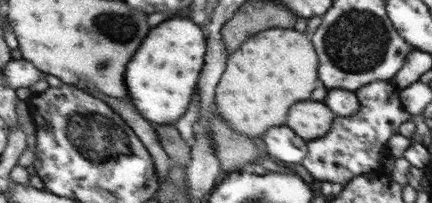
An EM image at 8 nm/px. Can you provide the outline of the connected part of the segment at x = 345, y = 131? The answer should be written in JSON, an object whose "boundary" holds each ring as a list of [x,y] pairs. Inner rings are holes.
{"boundary":[[[383,80],[365,84],[365,87],[354,92],[359,101],[359,110],[353,116],[333,120],[332,127],[324,136],[306,142],[306,154],[301,166],[309,172],[307,176],[312,182],[329,182],[338,187],[379,166],[379,156],[375,154],[381,154],[389,136],[397,135],[400,124],[411,122],[413,118],[400,104],[399,92],[393,82]]]}

